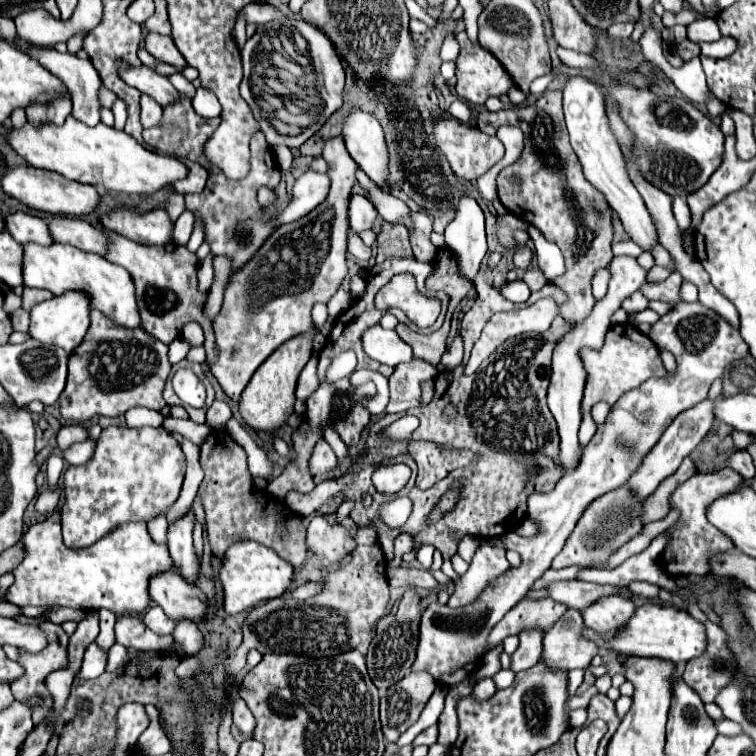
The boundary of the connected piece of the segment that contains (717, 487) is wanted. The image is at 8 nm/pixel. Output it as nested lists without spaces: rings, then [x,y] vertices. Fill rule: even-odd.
[[[724,467],[714,473],[694,473],[688,481],[684,481],[670,497],[670,505],[680,511],[680,523],[682,527],[672,527],[670,541],[662,555],[658,557],[658,565],[672,577],[680,575],[692,575],[692,577],[704,577],[710,573],[710,557],[716,553],[730,551],[734,547],[732,539],[726,537],[722,531],[718,531],[708,519],[706,519],[706,509],[710,507],[712,501],[716,501],[722,495],[738,491],[746,483],[744,477],[740,477],[734,469]]]

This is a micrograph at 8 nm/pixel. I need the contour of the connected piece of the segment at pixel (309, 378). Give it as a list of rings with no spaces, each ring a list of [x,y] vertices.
[[[313,355],[308,363],[306,363],[306,367],[302,369],[302,375],[298,379],[298,389],[296,389],[296,397],[300,401],[306,401],[318,389],[318,385],[320,385],[317,376],[317,363],[318,356]]]

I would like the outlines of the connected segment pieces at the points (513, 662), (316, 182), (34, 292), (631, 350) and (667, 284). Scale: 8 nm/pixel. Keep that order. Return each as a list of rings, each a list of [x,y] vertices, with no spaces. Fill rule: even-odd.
[[[524,629],[520,631],[520,647],[510,655],[510,669],[516,671],[524,671],[532,665],[538,663],[540,653],[542,653],[542,639],[544,639],[546,629]]]
[[[316,171],[302,173],[294,183],[290,205],[276,217],[276,223],[280,225],[290,223],[300,215],[312,211],[326,199],[328,189],[330,189],[330,179],[326,173],[316,173]]]
[[[24,287],[24,295],[22,295],[22,307],[26,311],[30,311],[36,303],[40,301],[46,301],[50,299],[52,293],[50,291],[44,291],[44,289],[30,289],[30,287]]]
[[[630,323],[626,325],[614,325],[604,341],[604,347],[600,351],[584,351],[582,355],[584,367],[588,371],[588,383],[584,389],[582,409],[590,411],[594,403],[606,401],[614,405],[626,391],[640,387],[650,377],[666,377],[666,369],[660,359],[660,349],[648,335],[634,329]]]
[[[676,271],[666,281],[644,283],[640,291],[648,299],[658,299],[658,301],[664,301],[664,303],[670,303],[670,305],[678,305],[682,301],[680,299],[680,285],[682,285],[682,275]]]

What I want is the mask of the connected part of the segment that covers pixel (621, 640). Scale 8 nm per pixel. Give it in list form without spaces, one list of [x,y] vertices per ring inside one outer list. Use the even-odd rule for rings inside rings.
[[[650,601],[636,609],[634,617],[628,621],[628,625],[622,629],[622,633],[616,639],[608,641],[602,635],[598,635],[596,631],[588,631],[588,629],[584,629],[584,635],[600,647],[632,653],[638,657],[660,657],[660,659],[668,659],[676,665],[686,665],[688,661],[702,657],[704,649],[706,649],[706,627],[704,627],[704,623],[698,623],[684,609],[664,607],[664,605],[650,603]]]

